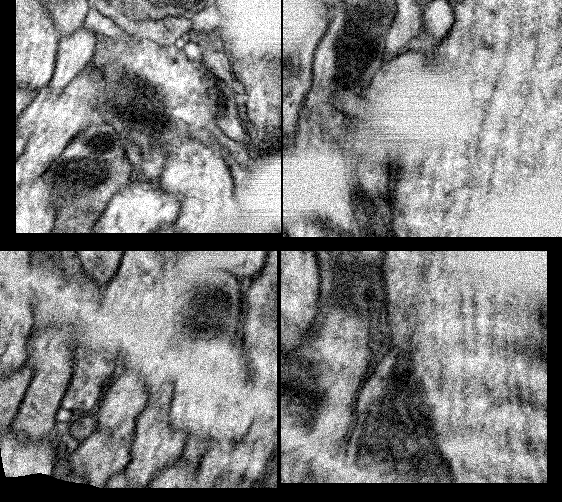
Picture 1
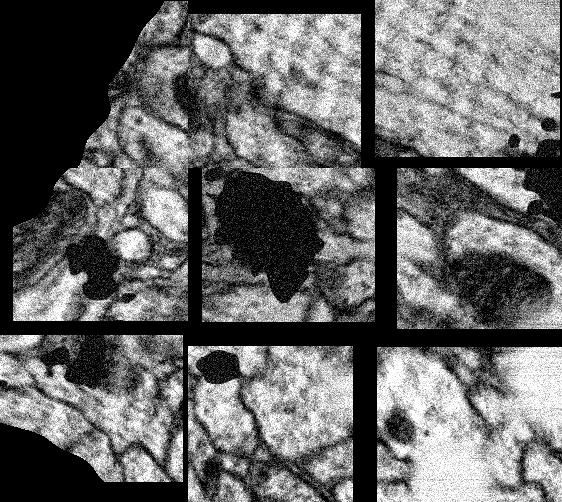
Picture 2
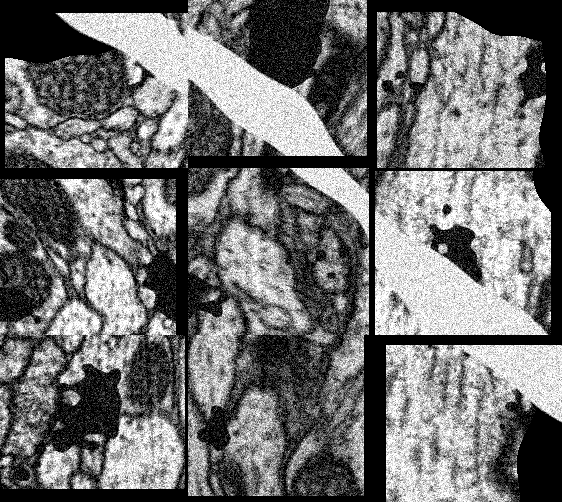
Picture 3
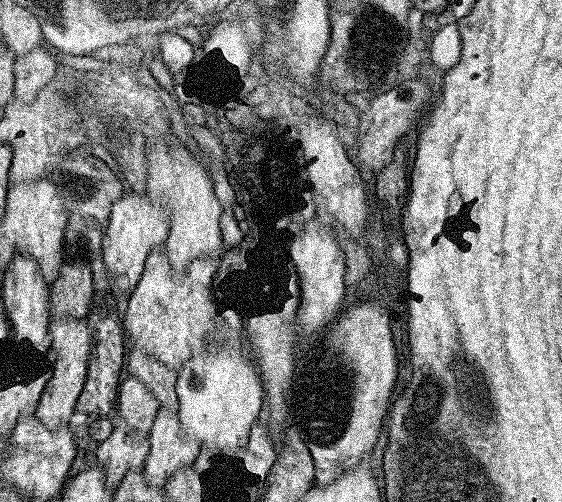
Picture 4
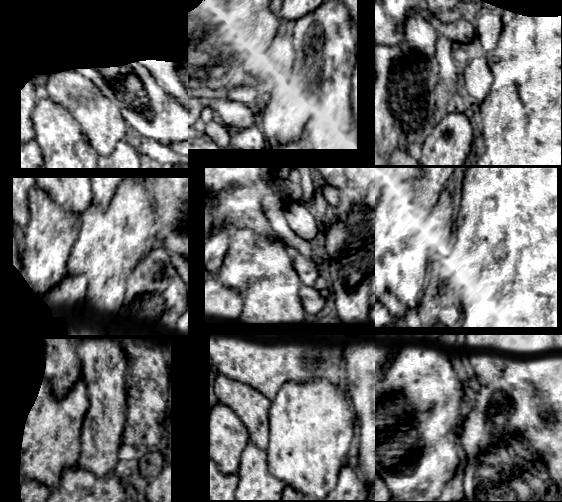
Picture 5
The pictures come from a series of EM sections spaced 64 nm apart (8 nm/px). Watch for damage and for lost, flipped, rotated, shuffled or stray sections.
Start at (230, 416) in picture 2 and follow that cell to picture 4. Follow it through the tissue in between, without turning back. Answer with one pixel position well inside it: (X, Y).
(135, 227)

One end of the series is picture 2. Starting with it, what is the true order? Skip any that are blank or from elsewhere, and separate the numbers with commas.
2, 4, 5, 1, 3

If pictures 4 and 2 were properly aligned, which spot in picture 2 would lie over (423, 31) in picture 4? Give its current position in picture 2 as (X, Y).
(188, 63)

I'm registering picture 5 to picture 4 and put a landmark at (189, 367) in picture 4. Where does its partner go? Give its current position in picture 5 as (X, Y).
(284, 389)

